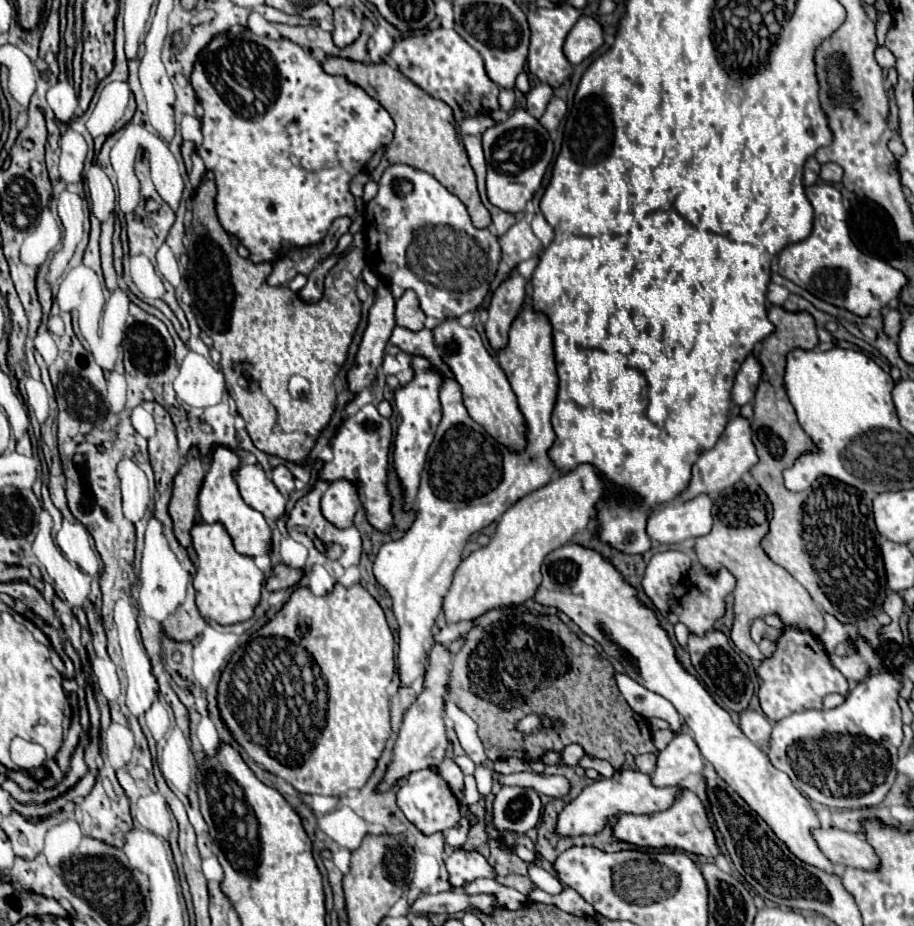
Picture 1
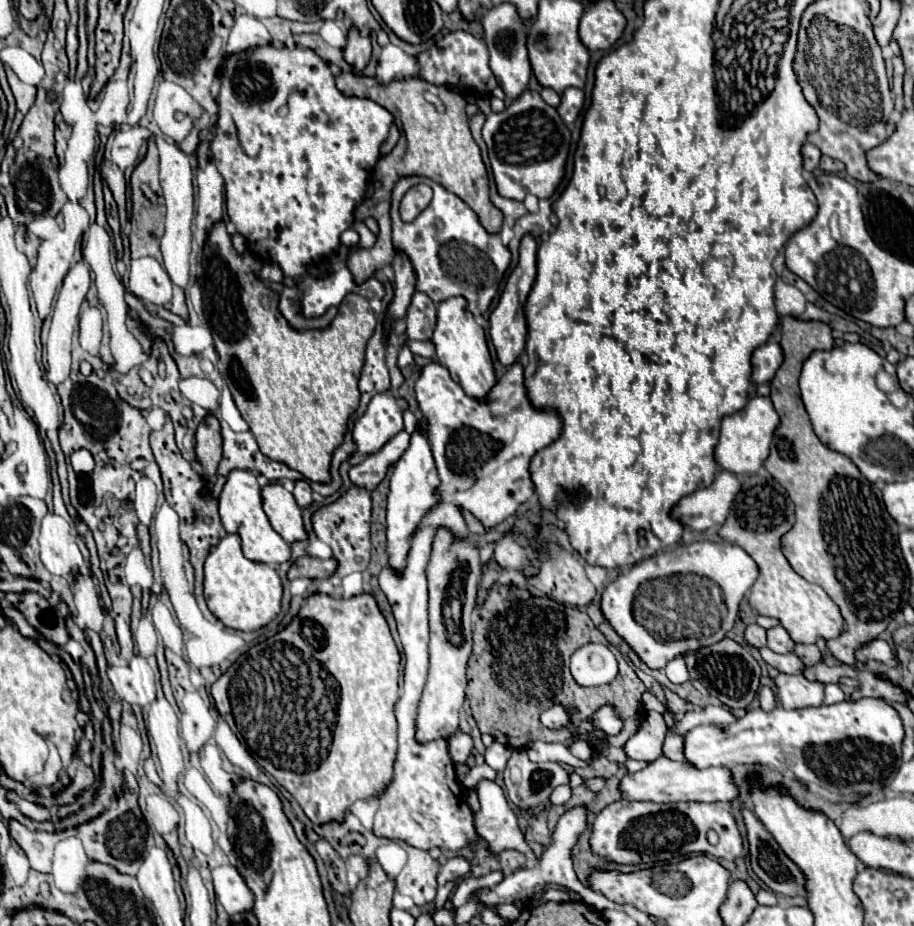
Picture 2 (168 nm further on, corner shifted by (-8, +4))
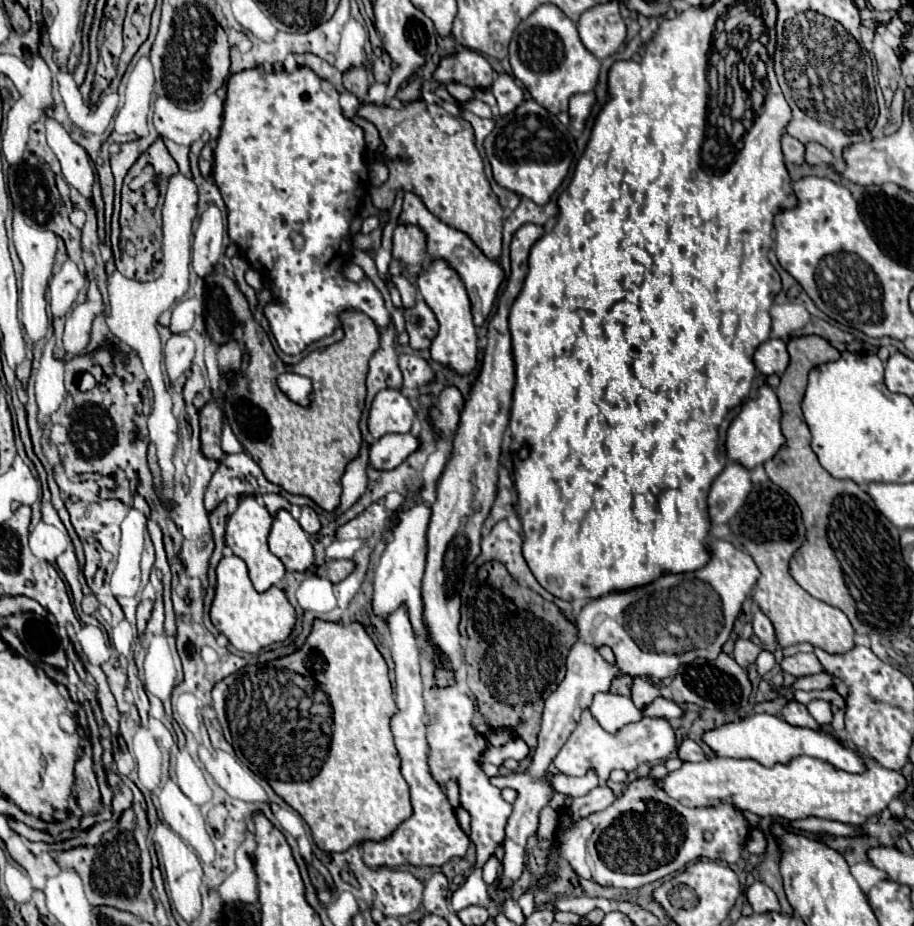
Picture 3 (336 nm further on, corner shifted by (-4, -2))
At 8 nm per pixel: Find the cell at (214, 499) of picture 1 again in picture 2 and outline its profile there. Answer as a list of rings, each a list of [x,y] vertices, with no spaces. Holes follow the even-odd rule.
[[[232,470],[224,490],[220,494],[220,518],[228,534],[238,534],[242,540],[244,556],[258,564],[270,564],[280,566],[282,562],[290,560],[290,546],[282,540],[282,536],[270,526],[268,516],[262,510],[262,494],[260,494],[260,482],[254,474],[246,470]]]

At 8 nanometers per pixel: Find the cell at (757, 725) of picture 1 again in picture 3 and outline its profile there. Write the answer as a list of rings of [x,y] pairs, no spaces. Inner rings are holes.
[[[760,652],[760,656],[758,656],[758,660],[756,660],[756,666],[758,666],[758,676],[760,678],[764,678],[770,670],[772,670],[772,666],[774,666],[774,656],[772,656],[772,652]]]

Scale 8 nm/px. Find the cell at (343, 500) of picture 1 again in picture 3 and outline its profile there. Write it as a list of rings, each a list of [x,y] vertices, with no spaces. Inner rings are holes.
[[[388,434],[370,446],[370,466],[374,470],[394,470],[400,466],[414,450],[418,440],[412,434]]]

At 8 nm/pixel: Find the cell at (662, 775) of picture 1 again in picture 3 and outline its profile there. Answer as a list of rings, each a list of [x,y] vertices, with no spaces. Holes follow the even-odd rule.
[[[754,714],[754,716],[742,718],[740,722],[728,722],[718,728],[706,730],[702,740],[716,756],[726,756],[726,758],[736,758],[736,760],[754,760],[766,768],[774,764],[790,764],[798,756],[810,756],[810,758],[824,760],[832,764],[834,768],[850,772],[850,774],[866,772],[866,762],[860,756],[858,748],[844,744],[830,724],[822,724],[820,728],[812,730],[812,728],[792,726],[784,718],[778,718],[772,714]]]

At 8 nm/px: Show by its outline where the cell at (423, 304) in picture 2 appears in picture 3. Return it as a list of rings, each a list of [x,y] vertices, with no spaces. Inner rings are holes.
[[[420,300],[416,302],[414,308],[404,308],[404,318],[406,318],[406,332],[410,336],[410,346],[414,350],[428,348],[438,332],[434,312],[426,306],[424,300]]]

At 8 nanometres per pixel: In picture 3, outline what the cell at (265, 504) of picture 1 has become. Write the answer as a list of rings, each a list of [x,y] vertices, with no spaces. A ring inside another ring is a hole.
[[[284,508],[274,514],[268,546],[284,562],[286,570],[304,572],[314,562],[314,552],[308,534],[302,530],[298,520],[294,520],[292,514]]]

